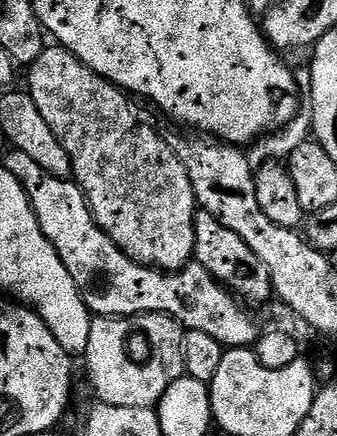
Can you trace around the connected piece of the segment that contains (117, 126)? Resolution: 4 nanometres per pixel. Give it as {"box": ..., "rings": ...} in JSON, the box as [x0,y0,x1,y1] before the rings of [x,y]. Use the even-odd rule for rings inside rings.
{"box":[26,44,197,272],"rings":[[[51,44],[43,49],[41,56],[37,56],[37,60],[31,63],[26,74],[26,93],[31,95],[33,104],[37,104],[37,112],[41,112],[45,124],[49,124],[49,128],[53,128],[53,136],[57,136],[57,140],[61,140],[61,148],[65,148],[65,152],[69,152],[73,180],[83,189],[83,194],[87,198],[88,204],[91,205],[91,214],[95,217],[95,223],[111,237],[113,244],[121,247],[140,266],[153,266],[157,270],[170,272],[172,270],[181,270],[184,266],[188,265],[195,257],[195,215],[197,213],[197,203],[195,201],[195,193],[193,192],[193,184],[189,184],[189,172],[185,172],[185,164],[181,164],[181,160],[177,160],[177,156],[173,152],[171,145],[167,143],[166,137],[162,133],[159,135],[139,115],[138,108],[134,106],[136,103],[124,91],[114,86],[112,82],[104,80],[102,76],[97,72],[93,72],[85,64],[81,64],[81,60],[77,60],[77,56],[73,56],[61,45]]]}

